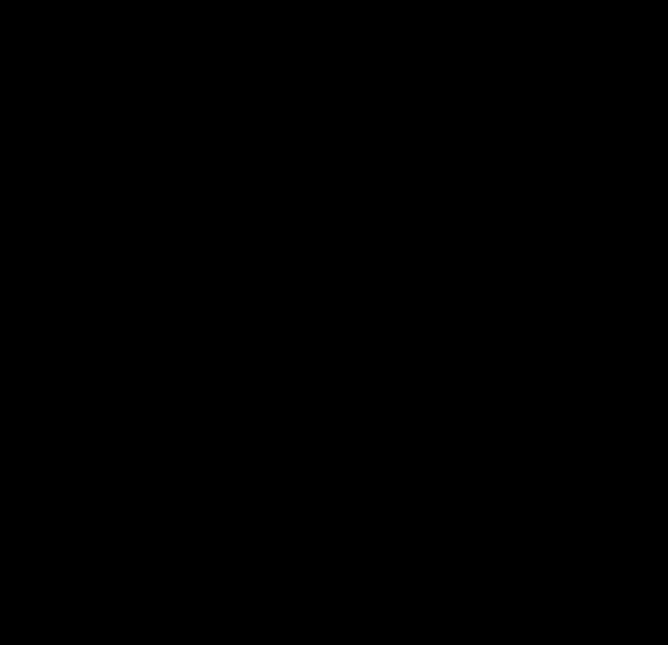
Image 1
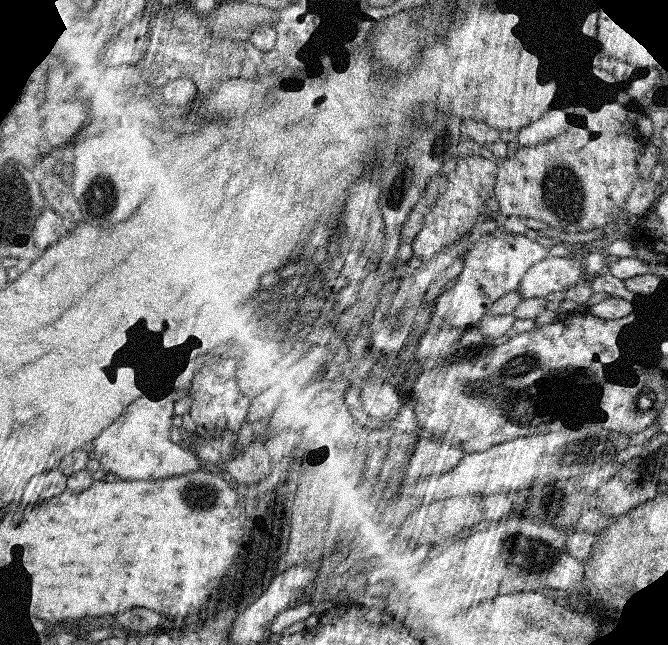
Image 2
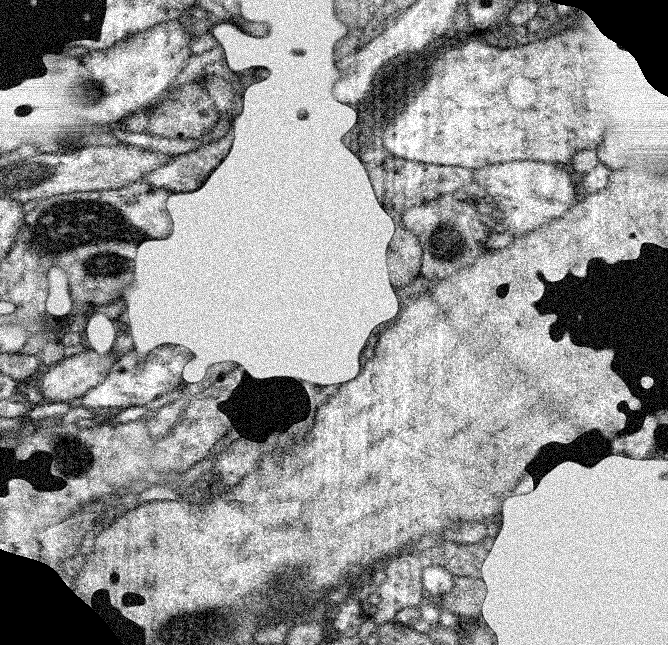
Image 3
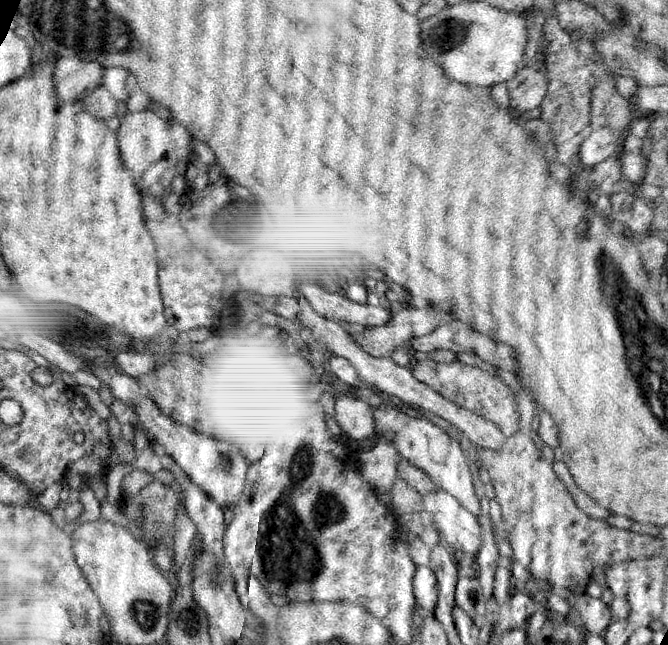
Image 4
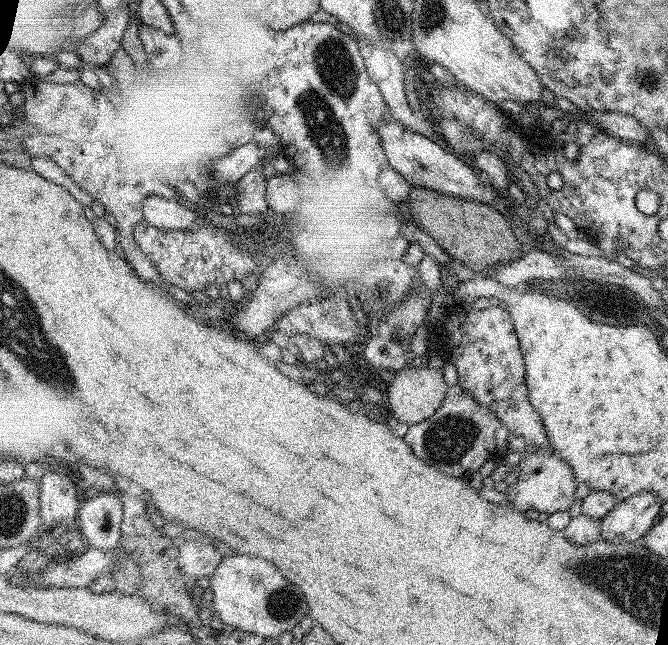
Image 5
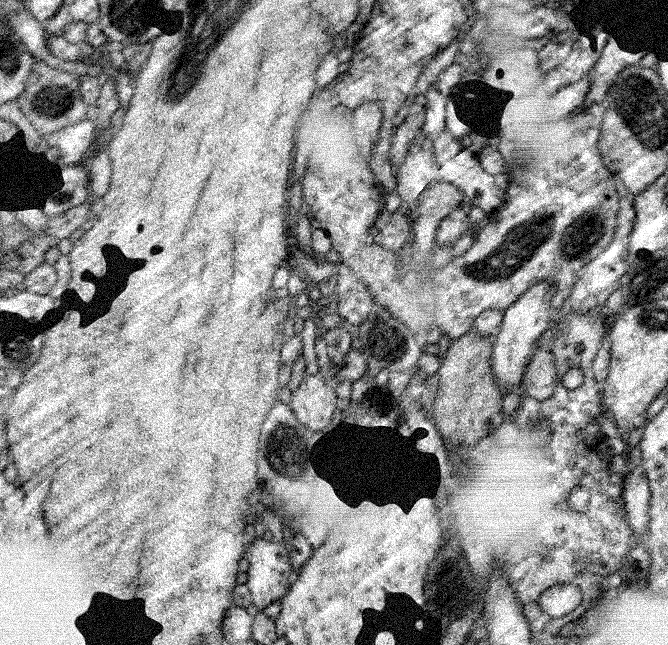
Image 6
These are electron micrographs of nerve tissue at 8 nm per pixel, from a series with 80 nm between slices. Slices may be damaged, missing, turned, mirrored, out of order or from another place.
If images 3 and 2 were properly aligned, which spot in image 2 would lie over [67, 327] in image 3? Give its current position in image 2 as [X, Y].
[557, 313]

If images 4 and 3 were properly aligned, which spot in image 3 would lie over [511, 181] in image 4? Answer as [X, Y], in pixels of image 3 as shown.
[430, 511]

